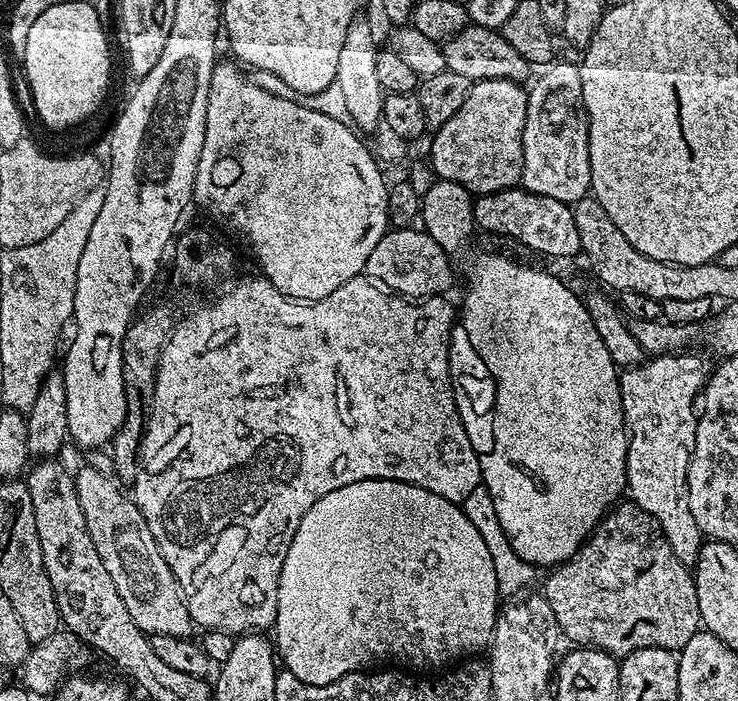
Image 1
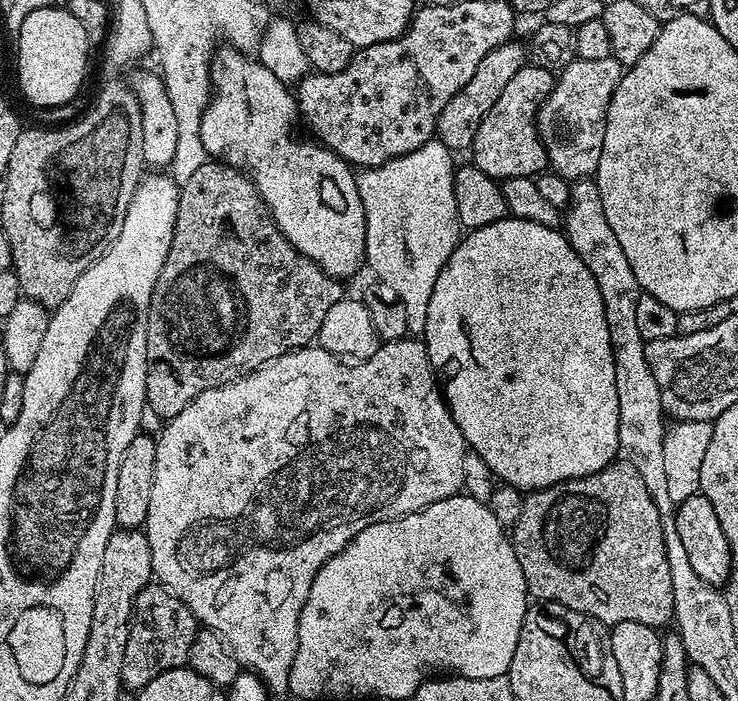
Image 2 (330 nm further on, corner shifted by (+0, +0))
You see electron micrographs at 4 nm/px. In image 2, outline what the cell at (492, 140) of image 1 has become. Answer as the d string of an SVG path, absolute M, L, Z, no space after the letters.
M532 62L525 63L524 68L518 70L514 78L510 78L498 102L490 106L490 114L482 118L478 134L474 134L470 149L471 163L478 170L490 174L497 182L519 176L535 177L549 167L545 142L537 128L537 112L552 89L554 72L551 67L539 67L535 68Z

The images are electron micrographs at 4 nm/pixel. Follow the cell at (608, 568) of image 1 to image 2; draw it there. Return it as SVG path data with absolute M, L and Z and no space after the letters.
M617 458L594 475L586 475L582 479L560 481L548 488L531 491L524 499L521 517L512 529L510 539L518 564L522 567L523 580L527 584L529 595L537 601L558 603L568 609L578 610L579 613L586 613L610 628L618 622L640 622L642 625L658 630L667 623L669 625L675 617L673 579L670 576L670 564L666 559L664 519L658 506L654 505L650 492L646 489L642 474L629 460Z

